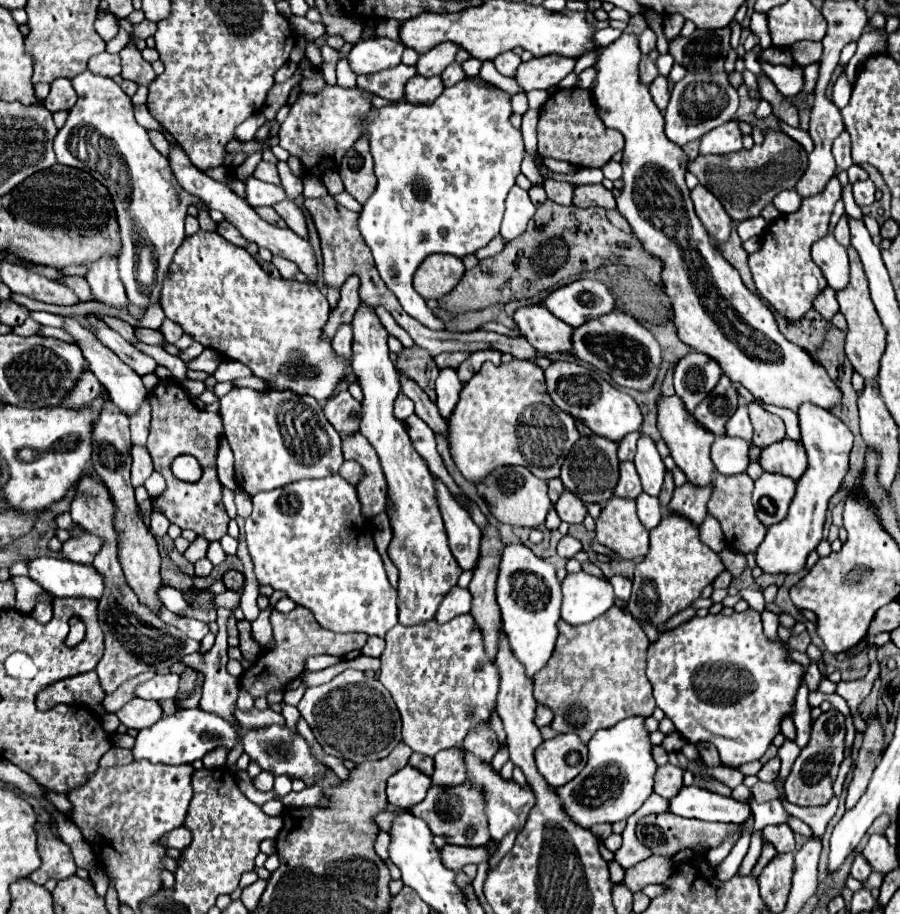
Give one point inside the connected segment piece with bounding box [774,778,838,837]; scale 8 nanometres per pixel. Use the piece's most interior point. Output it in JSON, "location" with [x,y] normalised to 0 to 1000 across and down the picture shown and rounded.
{"location":[909,895]}

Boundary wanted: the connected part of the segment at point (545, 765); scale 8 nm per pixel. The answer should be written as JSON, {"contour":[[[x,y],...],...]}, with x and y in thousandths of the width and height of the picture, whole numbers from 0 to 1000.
{"contour":[[[638,802],[618,804],[596,819],[593,830],[609,859],[622,861],[636,854],[649,841],[651,815]]]}

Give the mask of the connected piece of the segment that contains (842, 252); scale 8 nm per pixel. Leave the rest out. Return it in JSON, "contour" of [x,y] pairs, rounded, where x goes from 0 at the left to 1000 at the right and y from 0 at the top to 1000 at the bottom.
{"contour":[[[933,218],[922,240],[922,255],[902,268],[902,283],[913,294],[920,312],[927,318],[940,316],[944,307],[944,292],[942,292],[942,277],[936,268],[927,264],[927,251],[933,239],[939,234],[938,222]]]}

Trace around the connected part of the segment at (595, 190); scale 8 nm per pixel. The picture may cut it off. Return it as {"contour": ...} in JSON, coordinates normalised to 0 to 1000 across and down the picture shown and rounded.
{"contour":[[[640,202],[636,222],[642,226],[684,229],[684,218],[680,209],[676,209],[671,202]]]}

